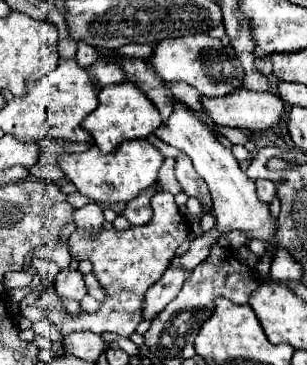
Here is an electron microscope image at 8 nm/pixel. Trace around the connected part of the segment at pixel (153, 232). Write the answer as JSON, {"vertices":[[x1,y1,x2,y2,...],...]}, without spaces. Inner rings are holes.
{"vertices":[[160,191,152,197,152,209,154,217,150,223,144,227,130,227,126,231,118,229,102,229,98,235,86,235,80,227,70,235,68,245,70,245,70,255,80,257,80,261,90,261,92,263,92,273,96,273,98,281,108,293,108,299,102,301,102,307,90,315,82,311,78,317,66,315,58,309,54,311,40,311,36,307,24,307,22,315,30,321,38,321,42,317,48,317,62,333,70,331,94,331,94,333,104,333,112,331,118,335,128,337,134,333,138,323,142,321,142,299,144,293,150,285,154,285,166,271,170,259,174,257,176,249,186,241,188,237,188,225,184,217,178,211,178,205,174,203,174,195]]}

